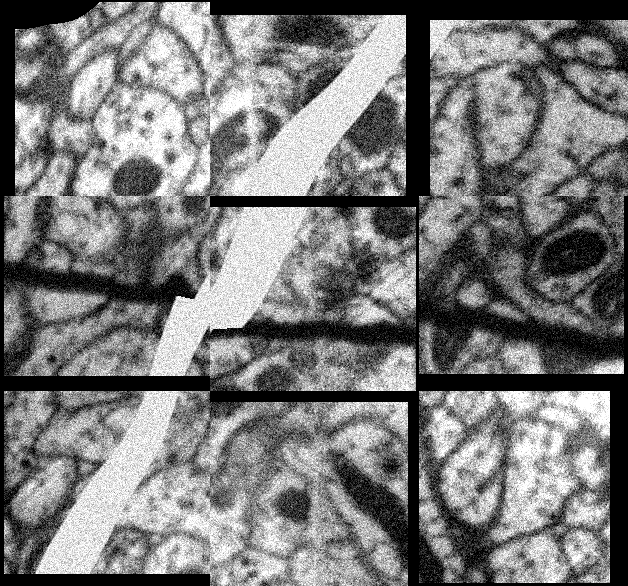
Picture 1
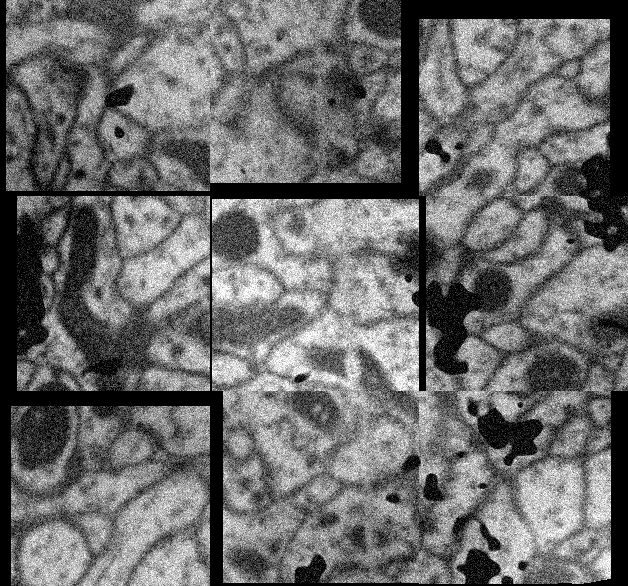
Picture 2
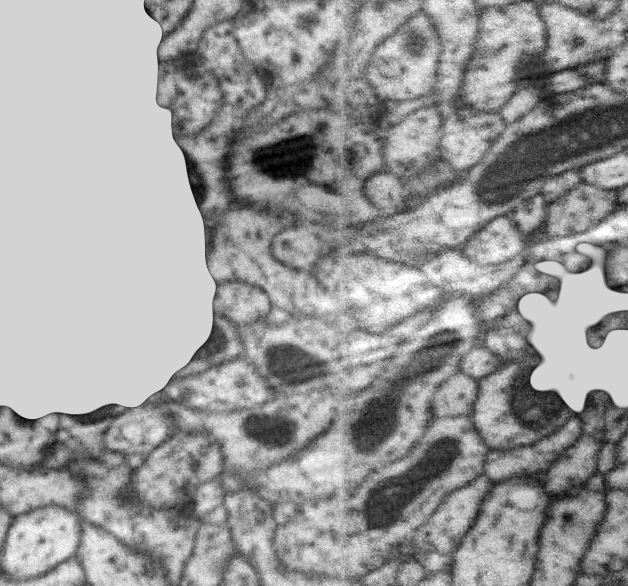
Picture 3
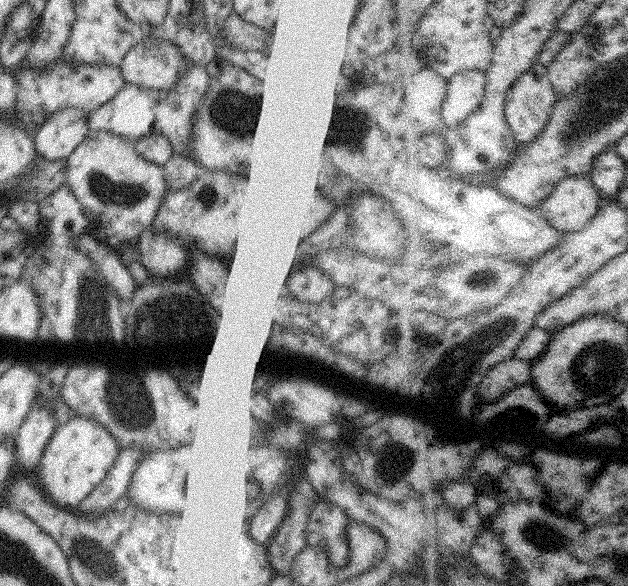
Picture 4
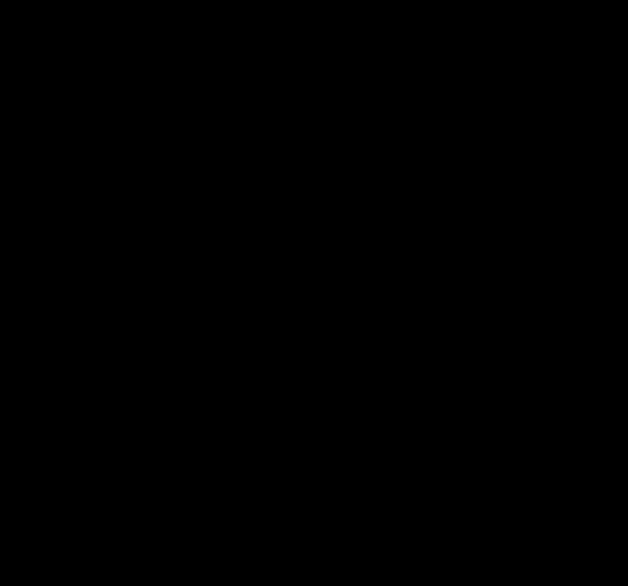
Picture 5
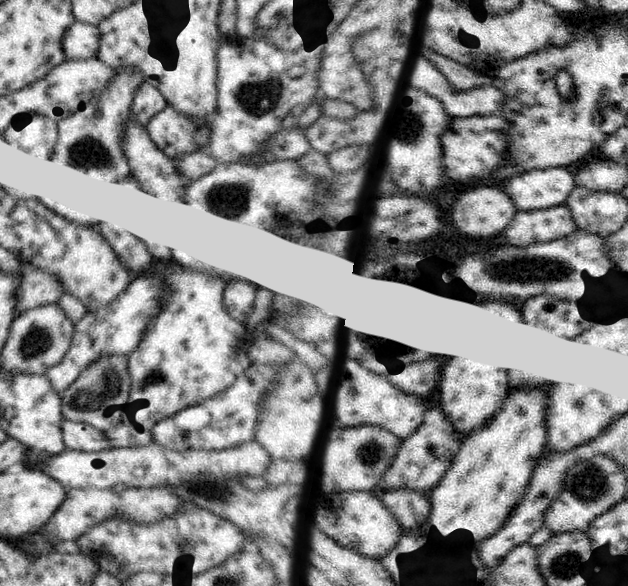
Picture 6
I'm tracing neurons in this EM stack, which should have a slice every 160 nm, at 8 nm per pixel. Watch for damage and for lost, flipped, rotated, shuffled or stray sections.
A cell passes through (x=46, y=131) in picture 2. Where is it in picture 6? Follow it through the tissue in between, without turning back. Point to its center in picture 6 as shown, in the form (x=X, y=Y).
(x=32, y=140)

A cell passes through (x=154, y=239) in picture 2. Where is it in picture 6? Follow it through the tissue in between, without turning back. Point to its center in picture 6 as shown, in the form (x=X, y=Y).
(x=90, y=152)

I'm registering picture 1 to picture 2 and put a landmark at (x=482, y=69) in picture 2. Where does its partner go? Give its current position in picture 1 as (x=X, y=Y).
(x=489, y=166)

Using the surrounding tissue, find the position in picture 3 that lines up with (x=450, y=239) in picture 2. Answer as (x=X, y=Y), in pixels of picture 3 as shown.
(x=442, y=266)

